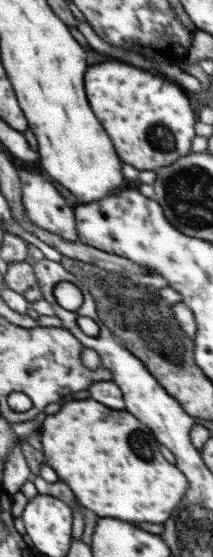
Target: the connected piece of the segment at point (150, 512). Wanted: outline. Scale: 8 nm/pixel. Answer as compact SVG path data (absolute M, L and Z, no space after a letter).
M96 400L68 402L58 414L48 416L41 424L40 440L48 466L72 488L78 502L102 518L118 518L126 522L152 522L162 524L176 508L188 490L188 480L176 465L164 459L158 440L146 424L138 422L132 414L110 410Z

